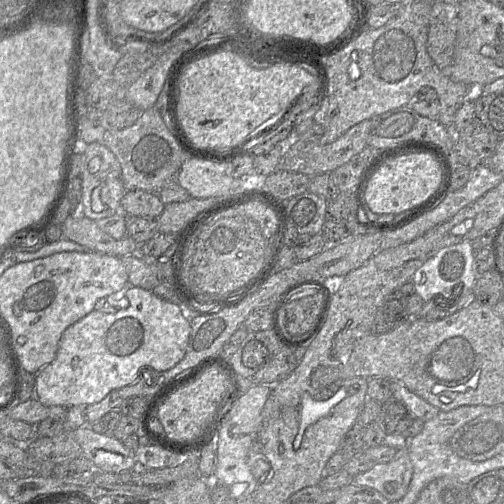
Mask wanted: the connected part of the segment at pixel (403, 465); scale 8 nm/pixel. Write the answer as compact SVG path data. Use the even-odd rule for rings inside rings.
M386 435L383 444L396 450L393 460L375 464L370 470L353 478L353 483L378 491L389 502L401 500L408 492L413 467L404 435Z

